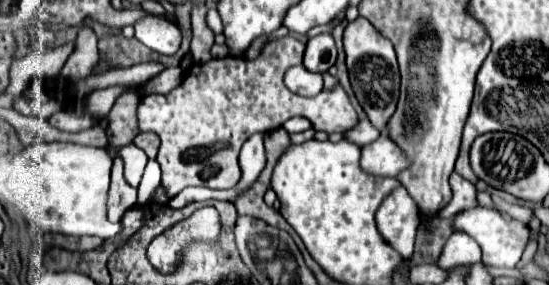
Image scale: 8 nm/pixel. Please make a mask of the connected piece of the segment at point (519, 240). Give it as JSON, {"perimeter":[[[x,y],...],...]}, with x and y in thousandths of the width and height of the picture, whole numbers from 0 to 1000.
{"perimeter":[[[865,726],[865,733],[851,733],[829,754],[825,768],[825,811],[843,811],[854,832],[862,832],[876,881],[880,881],[880,930],[887,937],[923,937],[934,944],[960,860],[964,839],[964,796],[949,775],[920,775],[905,740],[898,733],[883,733],[883,726]]]}

